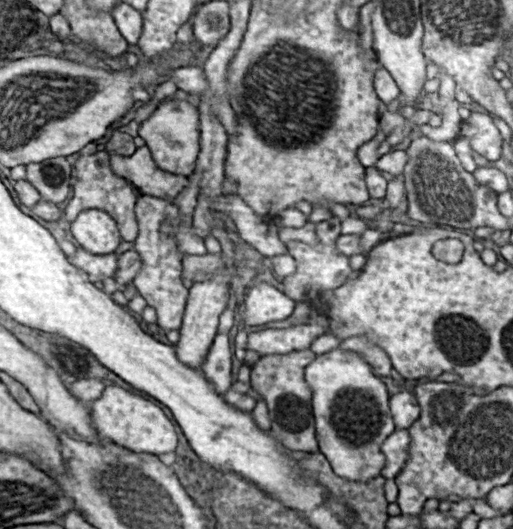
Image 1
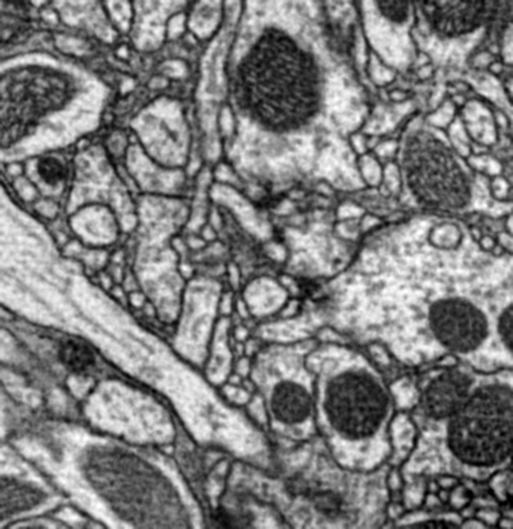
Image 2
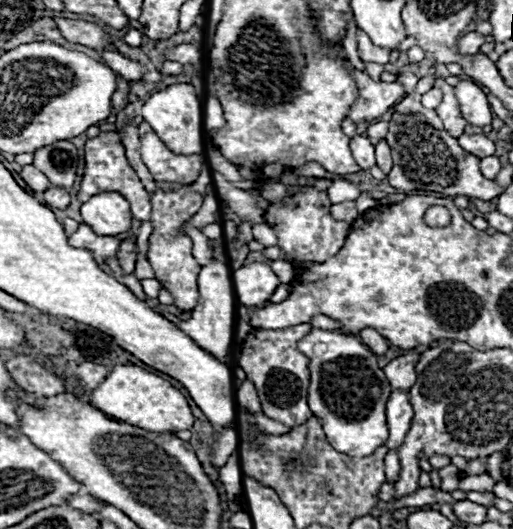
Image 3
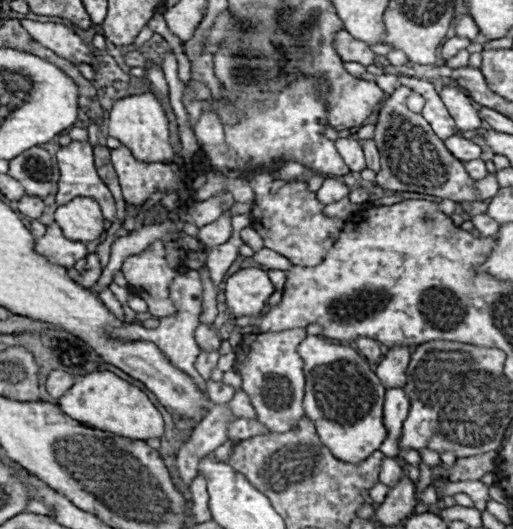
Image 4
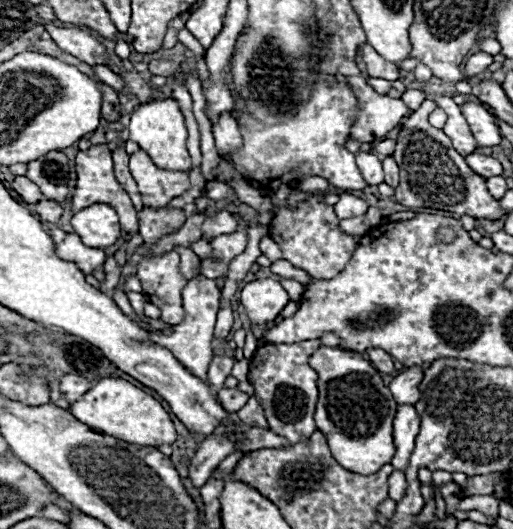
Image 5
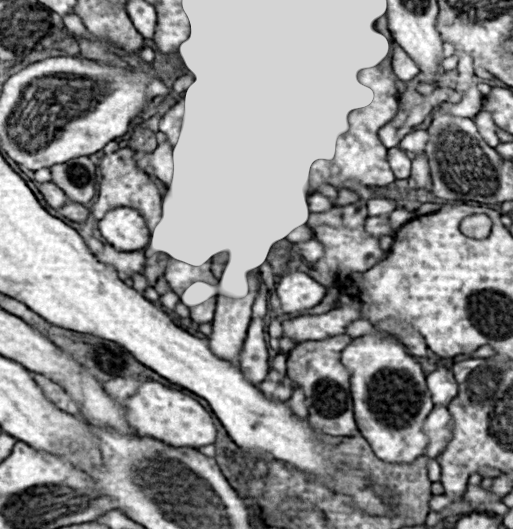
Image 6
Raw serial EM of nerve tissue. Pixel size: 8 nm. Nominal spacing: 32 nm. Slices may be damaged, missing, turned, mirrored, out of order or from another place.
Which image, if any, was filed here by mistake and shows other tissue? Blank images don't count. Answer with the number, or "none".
none

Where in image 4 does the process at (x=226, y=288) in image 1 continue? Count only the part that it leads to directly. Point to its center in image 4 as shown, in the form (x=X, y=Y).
(x=176, y=336)

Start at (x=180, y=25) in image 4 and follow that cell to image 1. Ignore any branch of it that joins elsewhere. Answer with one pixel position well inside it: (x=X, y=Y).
(x=211, y=21)

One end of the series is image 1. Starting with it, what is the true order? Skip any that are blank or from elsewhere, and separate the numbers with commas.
1, 6, 2, 3, 5, 4

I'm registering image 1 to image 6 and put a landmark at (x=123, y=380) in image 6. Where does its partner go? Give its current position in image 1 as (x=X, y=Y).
(x=87, y=383)

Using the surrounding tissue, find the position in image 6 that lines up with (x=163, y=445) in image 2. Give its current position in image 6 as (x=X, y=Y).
(x=203, y=446)

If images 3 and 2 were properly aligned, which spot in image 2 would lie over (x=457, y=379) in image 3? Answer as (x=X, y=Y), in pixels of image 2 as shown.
(x=460, y=398)

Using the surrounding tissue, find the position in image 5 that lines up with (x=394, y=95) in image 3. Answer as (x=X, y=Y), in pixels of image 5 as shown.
(x=402, y=113)

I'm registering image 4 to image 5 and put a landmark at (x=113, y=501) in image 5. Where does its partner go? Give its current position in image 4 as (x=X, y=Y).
(x=104, y=495)

